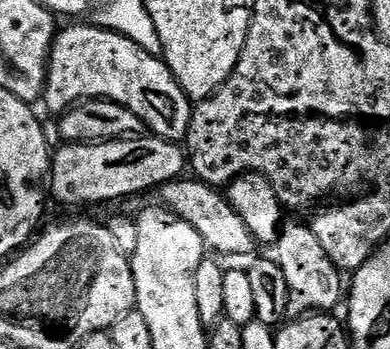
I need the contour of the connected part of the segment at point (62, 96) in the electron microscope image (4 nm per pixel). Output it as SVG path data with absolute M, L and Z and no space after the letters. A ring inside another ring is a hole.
M96 25L69 27L66 31L58 30L45 68L43 103L46 103L51 110L57 111L53 113L64 113L70 107L87 99L110 99L113 103L123 105L131 113L135 113L135 117L144 121L146 128L158 139L181 141L189 134L189 122L193 116L194 104L175 81L164 58L158 57L152 51L145 51L139 45L135 45L135 41L120 35L117 31Z

